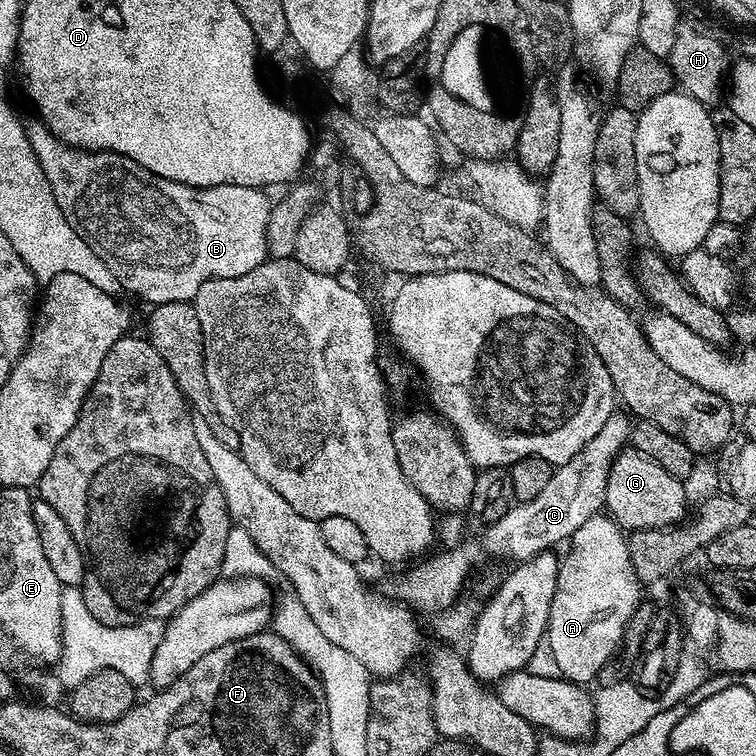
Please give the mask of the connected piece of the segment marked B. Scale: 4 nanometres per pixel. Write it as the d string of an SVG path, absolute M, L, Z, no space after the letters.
M35 123L27 125L28 141L66 222L70 222L72 229L91 244L94 254L106 262L110 274L118 278L125 293L133 292L149 300L152 306L183 300L192 302L202 282L250 274L250 270L269 259L270 203L261 189L233 184L198 188L195 184L174 182L154 175L138 166L138 162L128 156L119 156L117 152L73 148L59 140L44 123Z

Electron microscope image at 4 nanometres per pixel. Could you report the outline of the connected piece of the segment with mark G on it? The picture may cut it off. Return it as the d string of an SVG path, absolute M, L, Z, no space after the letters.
M625 450L617 456L606 482L604 502L613 520L624 530L638 528L666 528L685 519L685 485L676 480L658 462L646 458L641 452Z

